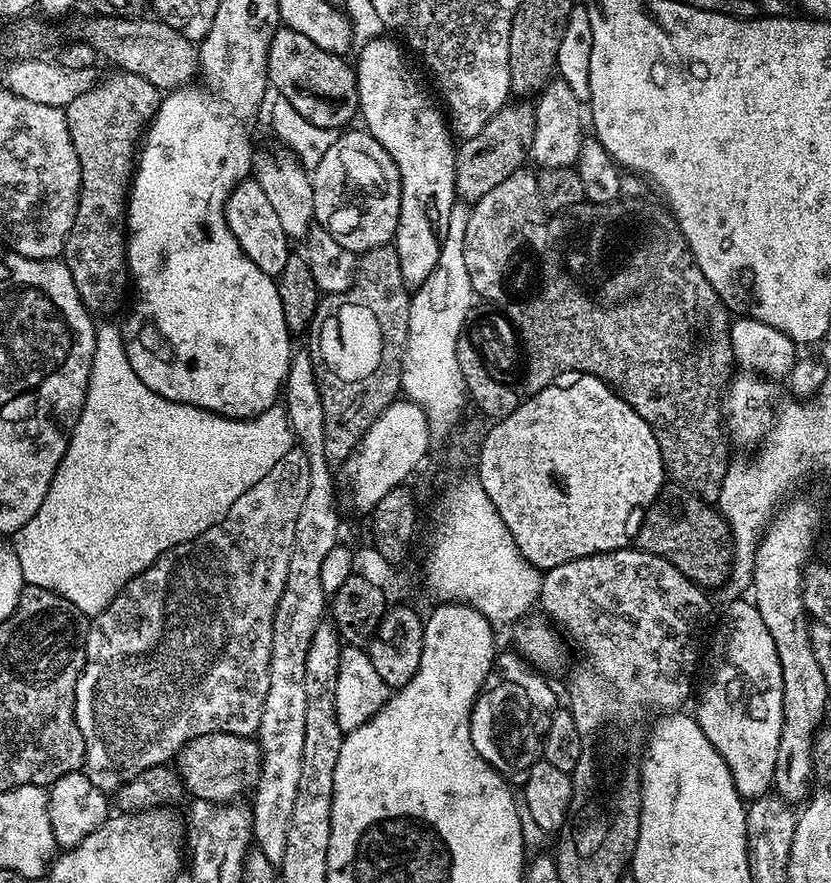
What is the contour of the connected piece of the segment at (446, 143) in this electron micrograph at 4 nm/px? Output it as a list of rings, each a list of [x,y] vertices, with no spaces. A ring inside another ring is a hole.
[[[373,38],[367,41],[361,47],[364,49],[361,50],[360,57],[354,60],[360,99],[359,115],[362,120],[364,116],[363,127],[384,147],[386,154],[390,154],[400,175],[398,224],[424,224],[424,220],[428,220],[428,228],[438,228],[436,200],[451,201],[456,196],[456,174],[449,167],[454,160],[454,136],[445,113],[440,113],[432,105],[432,100],[424,93],[423,86],[412,77],[412,72],[408,69],[408,60],[404,57],[405,49],[400,49],[392,40],[384,39]]]

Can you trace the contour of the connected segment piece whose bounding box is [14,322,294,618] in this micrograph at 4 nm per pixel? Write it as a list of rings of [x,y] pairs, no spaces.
[[[112,322],[101,323],[96,329],[94,358],[90,366],[86,398],[82,406],[82,414],[74,426],[72,435],[68,438],[66,454],[50,482],[50,490],[46,494],[46,498],[42,498],[42,506],[38,506],[34,518],[30,518],[30,522],[26,522],[26,526],[22,526],[14,536],[18,566],[22,566],[25,585],[50,590],[55,596],[62,597],[65,605],[72,607],[73,604],[82,615],[88,616],[88,618],[95,618],[102,610],[106,610],[109,602],[135,576],[145,572],[163,552],[182,542],[198,538],[203,531],[209,530],[210,527],[223,519],[234,502],[250,490],[275,463],[278,463],[294,448],[294,444],[292,444],[294,428],[283,407],[270,407],[261,416],[251,420],[229,420],[227,416],[218,416],[214,412],[207,412],[204,408],[179,404],[154,394],[154,390],[150,390],[150,386],[146,386],[146,382],[142,382],[142,378],[138,378],[138,374],[134,374],[124,349],[124,337],[121,329],[119,327],[116,329],[114,325],[108,323]]]

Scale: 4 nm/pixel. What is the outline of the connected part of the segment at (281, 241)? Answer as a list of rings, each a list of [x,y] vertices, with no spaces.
[[[255,178],[241,180],[232,189],[228,201],[224,203],[224,217],[234,238],[238,238],[238,246],[242,246],[250,262],[254,262],[254,266],[258,266],[258,270],[262,270],[267,276],[278,278],[290,255],[290,239],[278,222],[277,211],[270,206],[265,191]]]

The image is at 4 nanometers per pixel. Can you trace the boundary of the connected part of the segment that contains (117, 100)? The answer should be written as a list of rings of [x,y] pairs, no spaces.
[[[123,70],[108,81],[86,90],[66,109],[70,138],[80,163],[80,201],[76,217],[64,243],[62,259],[74,278],[80,301],[89,313],[108,318],[120,308],[124,287],[129,287],[126,251],[126,201],[134,171],[138,145],[156,111],[160,109],[161,89],[146,78]]]

